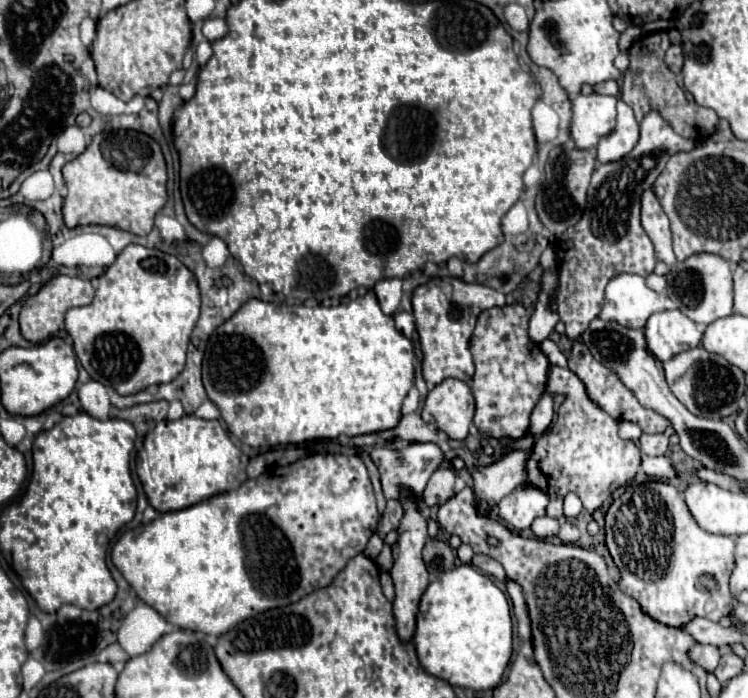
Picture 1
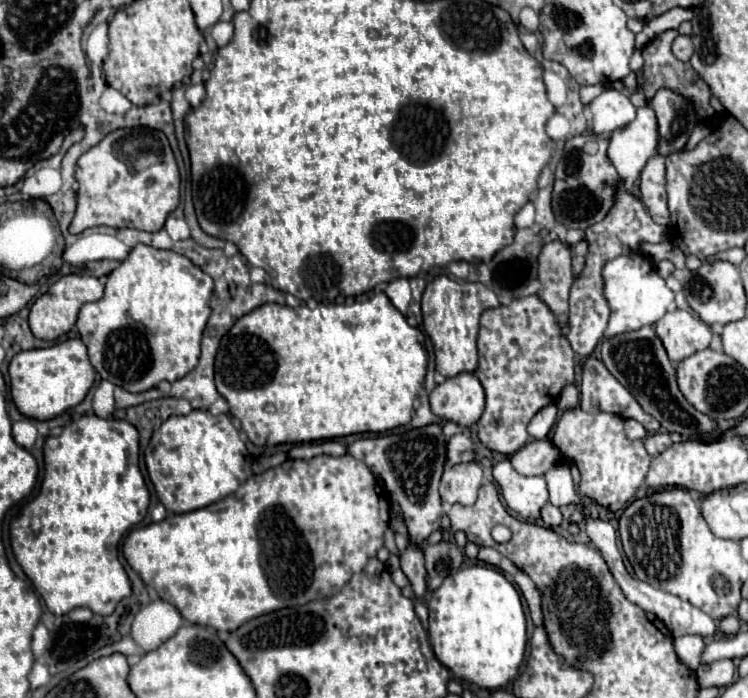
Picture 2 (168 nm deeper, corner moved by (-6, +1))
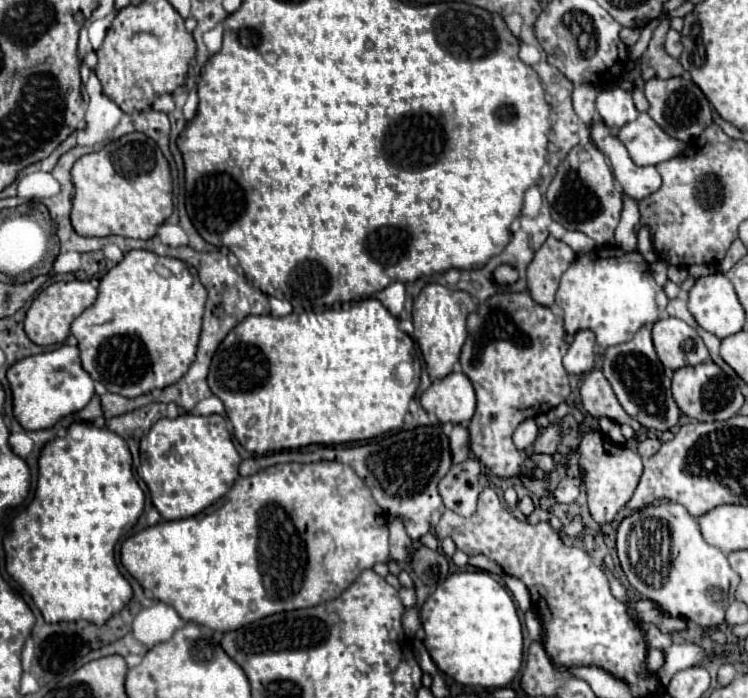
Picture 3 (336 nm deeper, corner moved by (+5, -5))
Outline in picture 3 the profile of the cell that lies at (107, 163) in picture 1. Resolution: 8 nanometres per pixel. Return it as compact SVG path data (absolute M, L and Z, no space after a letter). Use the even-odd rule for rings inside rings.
M140 132L126 134L118 140L108 142L102 150L86 154L78 158L72 166L72 184L74 184L74 200L72 200L72 228L80 236L126 236L148 240L156 234L158 226L172 214L172 178L170 166L162 156L158 144Z

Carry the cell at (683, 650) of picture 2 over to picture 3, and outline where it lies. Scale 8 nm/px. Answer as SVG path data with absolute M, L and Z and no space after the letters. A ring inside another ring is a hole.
M650 648L650 650L648 650L646 664L648 664L648 670L658 672L658 670L664 666L664 652L658 650L658 648Z

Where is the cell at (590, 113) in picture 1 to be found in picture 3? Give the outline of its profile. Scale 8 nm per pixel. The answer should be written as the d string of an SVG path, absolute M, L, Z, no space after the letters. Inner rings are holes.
M622 88L600 92L596 96L596 112L600 122L604 122L608 128L622 128L638 116L638 110L634 108L630 94Z

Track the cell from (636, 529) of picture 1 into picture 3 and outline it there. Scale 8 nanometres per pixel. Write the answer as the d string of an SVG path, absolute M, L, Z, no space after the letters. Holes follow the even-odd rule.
M676 502L644 506L626 516L616 532L618 558L628 582L674 616L684 616L702 628L724 624L732 568L716 546L704 542L698 522Z

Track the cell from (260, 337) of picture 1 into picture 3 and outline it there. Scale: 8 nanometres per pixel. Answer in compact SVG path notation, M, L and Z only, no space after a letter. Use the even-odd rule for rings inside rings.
M368 298L362 300L358 306L350 310L328 310L328 312L304 312L304 314L288 314L282 318L270 316L270 314L260 314L260 316L248 316L244 322L234 326L224 342L220 342L212 364L210 364L210 374L208 374L208 386L214 396L218 396L226 408L226 414L232 422L234 436L236 440L254 454L266 454L266 452L280 452L284 450L297 450L308 444L346 444L346 442L358 442L358 440L370 440L374 436L380 436L388 430L400 428L404 424L404 416L408 412L408 404L418 388L418 372L414 376L414 382L410 384L400 384L394 380L394 368L400 362L412 362L414 358L414 342L412 338L398 328L398 320L376 300Z

